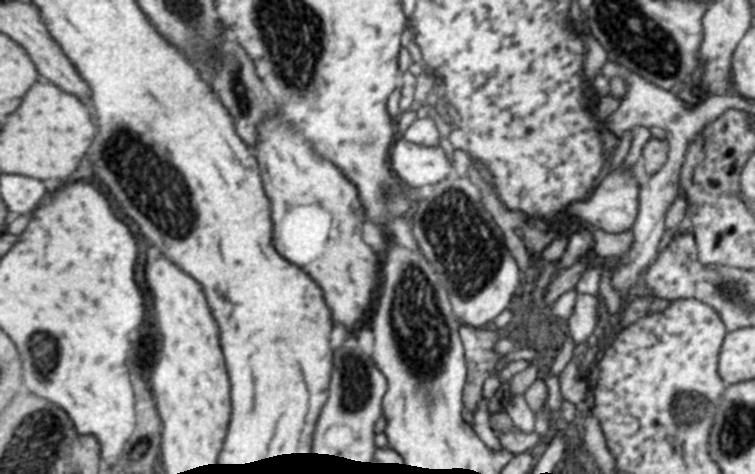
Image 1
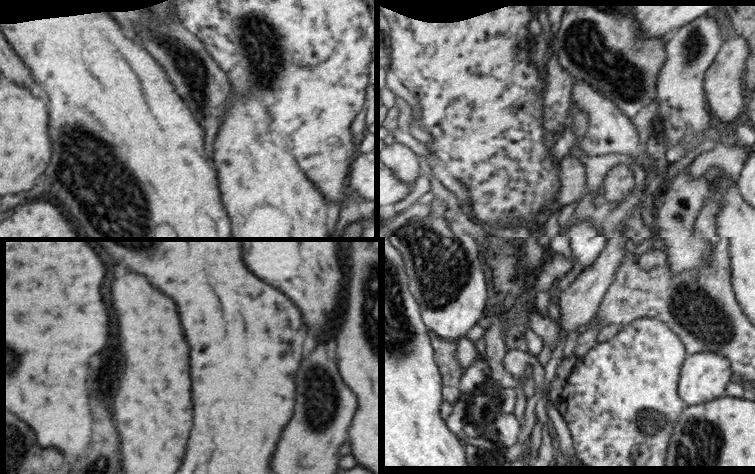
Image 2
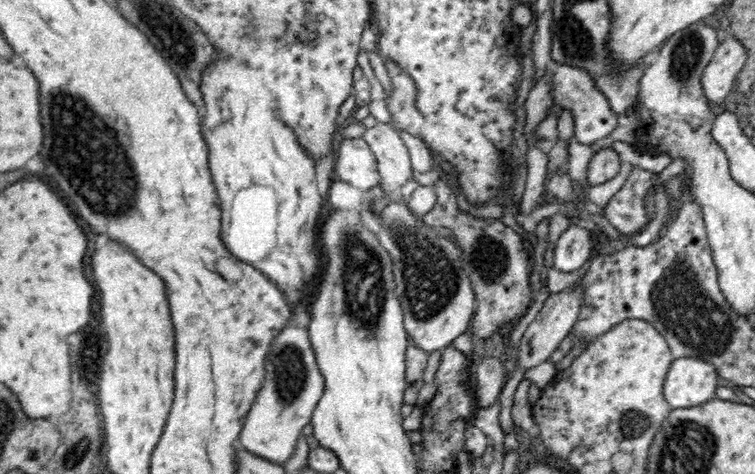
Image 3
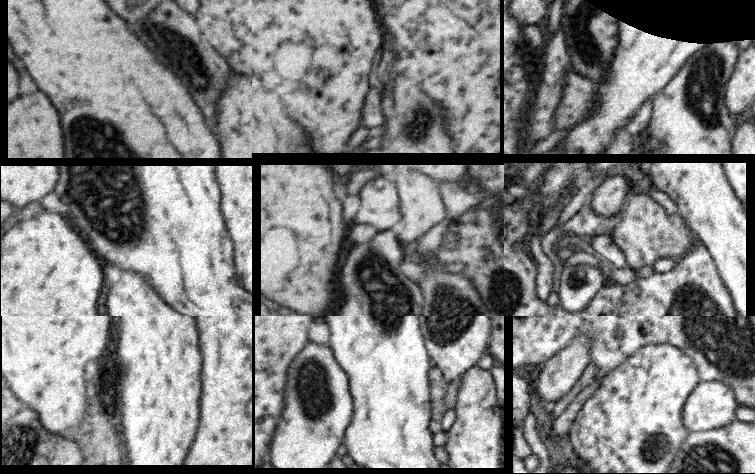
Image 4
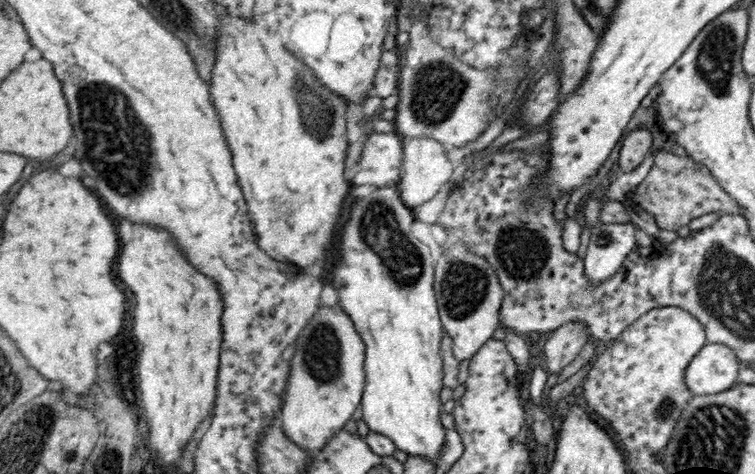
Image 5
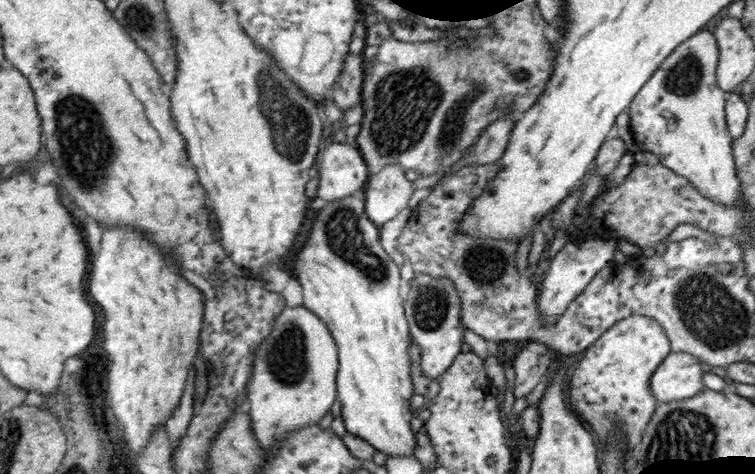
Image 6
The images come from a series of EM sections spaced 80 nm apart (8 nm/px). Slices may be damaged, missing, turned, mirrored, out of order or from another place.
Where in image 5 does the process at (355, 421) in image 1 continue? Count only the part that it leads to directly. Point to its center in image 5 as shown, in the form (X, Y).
(329, 379)

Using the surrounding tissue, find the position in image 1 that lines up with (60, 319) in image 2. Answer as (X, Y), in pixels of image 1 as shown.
(93, 297)

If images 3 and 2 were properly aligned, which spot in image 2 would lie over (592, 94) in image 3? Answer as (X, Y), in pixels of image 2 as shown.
(601, 100)

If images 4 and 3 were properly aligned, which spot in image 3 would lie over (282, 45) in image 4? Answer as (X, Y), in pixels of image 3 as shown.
(267, 10)

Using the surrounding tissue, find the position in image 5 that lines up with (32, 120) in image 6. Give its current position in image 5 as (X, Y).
(58, 107)

